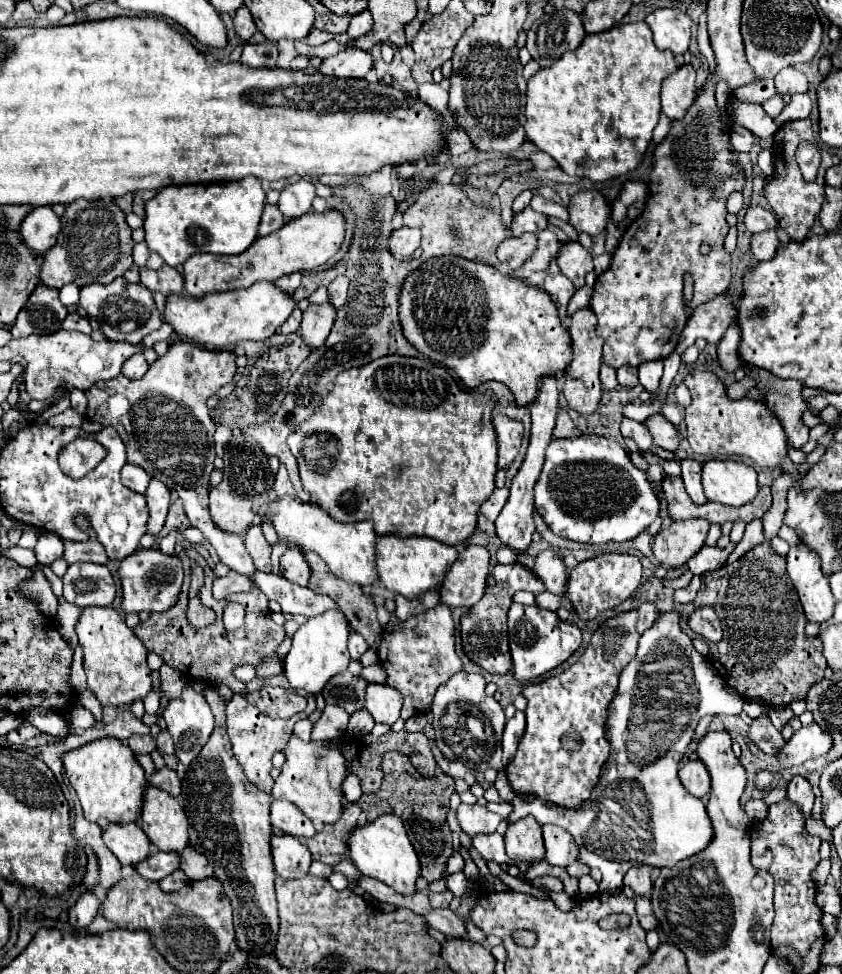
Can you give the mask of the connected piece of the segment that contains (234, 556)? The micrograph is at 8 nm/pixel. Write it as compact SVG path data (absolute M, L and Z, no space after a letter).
M173 342L165 356L159 356L147 370L147 374L139 380L129 380L125 376L115 376L111 380L103 380L99 384L93 384L91 390L85 392L87 396L87 418L93 422L99 422L101 426L111 426L119 432L125 448L127 448L127 462L141 466L151 478L161 480L169 490L175 490L179 494L179 500L183 502L185 514L189 518L189 524L199 528L201 534L211 542L215 552L219 554L221 562L227 564L231 570L251 576L255 572L253 560L245 550L243 538L231 532L219 530L207 508L207 492L209 492L209 474L213 472L213 460L215 460L215 422L207 408L207 398L213 396L221 386L229 384L235 376L235 354L231 350L203 350L191 342Z

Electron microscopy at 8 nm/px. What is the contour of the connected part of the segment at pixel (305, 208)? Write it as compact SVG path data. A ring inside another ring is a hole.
M299 180L281 192L277 206L287 220L293 220L311 210L313 198L315 198L315 186L311 182Z

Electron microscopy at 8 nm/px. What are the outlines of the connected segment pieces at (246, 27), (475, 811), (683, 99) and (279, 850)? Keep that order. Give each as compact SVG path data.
M241 6L235 16L233 16L233 26L235 26L235 32L239 38L243 40L249 40L253 34L255 34L255 22L253 22L253 16L249 12L247 6Z
M461 804L457 810L457 820L459 826L465 834L469 834L471 838L475 834L491 834L497 830L501 818L493 812L489 812L483 804Z
M691 64L679 66L671 76L663 80L661 90L661 104L663 112L675 120L687 112L687 108L693 104L697 96L695 90L695 68Z
M289 834L271 836L271 856L275 872L283 878L307 876L307 870L311 866L311 856L307 846Z

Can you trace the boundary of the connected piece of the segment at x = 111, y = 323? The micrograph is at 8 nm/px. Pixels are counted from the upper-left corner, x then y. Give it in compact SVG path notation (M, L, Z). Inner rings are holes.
M115 278L111 284L89 284L87 288L81 288L79 304L99 322L105 338L115 342L137 344L143 336L159 330L163 324L151 292L141 284L129 284L125 278Z

